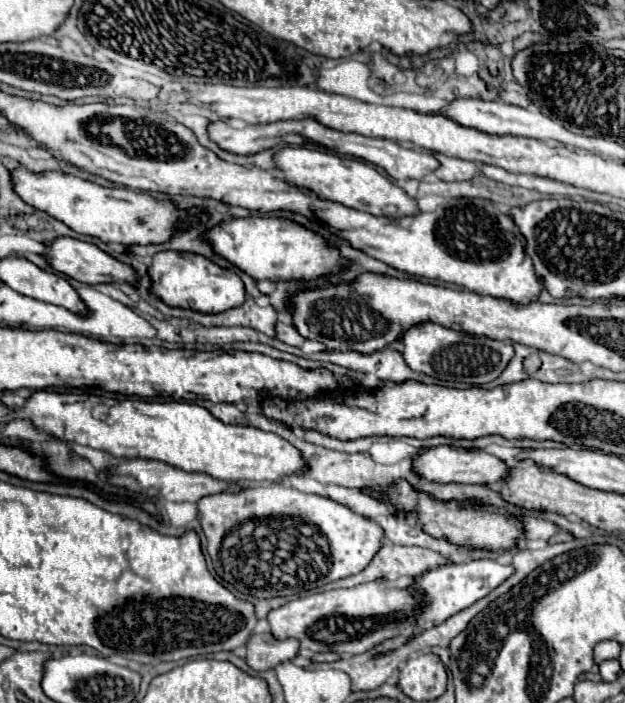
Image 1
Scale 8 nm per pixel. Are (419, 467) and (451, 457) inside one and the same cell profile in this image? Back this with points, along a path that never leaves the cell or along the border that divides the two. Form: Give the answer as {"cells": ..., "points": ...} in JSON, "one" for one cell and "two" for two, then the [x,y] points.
{"cells":"one","points":[[450,458]]}

